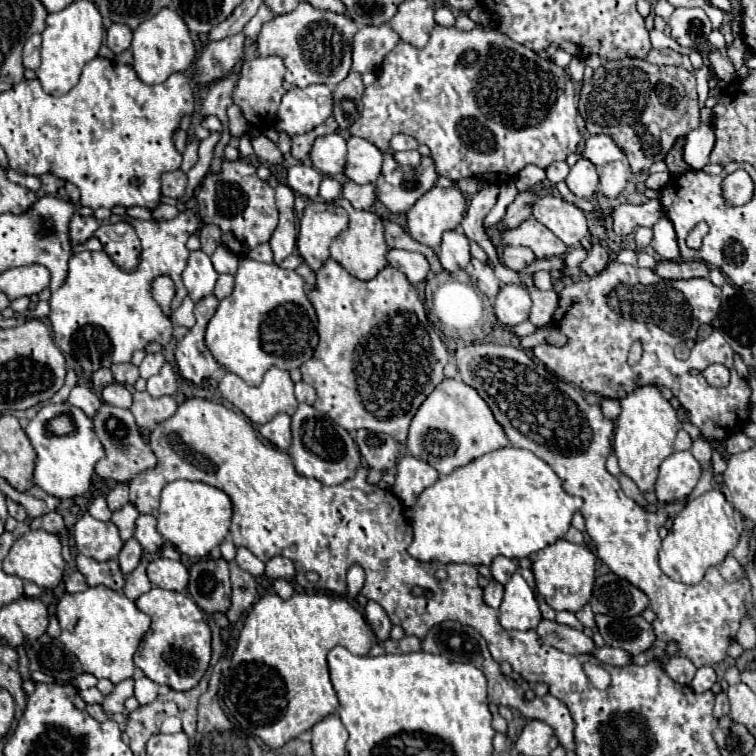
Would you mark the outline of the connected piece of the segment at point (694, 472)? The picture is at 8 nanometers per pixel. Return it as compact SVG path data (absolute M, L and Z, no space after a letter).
M689 450L673 452L667 456L659 468L659 478L655 486L657 500L663 504L683 502L699 482L703 468L693 458Z

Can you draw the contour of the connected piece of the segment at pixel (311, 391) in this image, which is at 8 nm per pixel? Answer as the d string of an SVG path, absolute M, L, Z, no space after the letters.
M297 382L297 384L295 384L295 398L297 398L299 402L309 402L309 404L313 404L315 398L317 398L317 394L315 394L315 388L313 388L313 386L309 386L309 384L305 384L305 382Z

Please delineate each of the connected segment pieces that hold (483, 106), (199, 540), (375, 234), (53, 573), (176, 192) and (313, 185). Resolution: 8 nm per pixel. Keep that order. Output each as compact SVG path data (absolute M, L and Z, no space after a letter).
M435 26L425 48L415 48L399 40L399 44L385 56L377 82L373 82L363 94L361 118L349 128L349 132L351 136L373 142L383 152L389 148L389 140L395 134L411 134L421 144L429 146L437 174L449 180L473 176L481 182L501 184L517 176L527 164L545 170L553 162L565 160L571 152L577 152L577 144L581 142L575 124L577 106L573 82L557 64L553 64L551 72L551 64L551 60L541 58L537 52L505 38L499 30L475 26L465 32L455 26Z
M177 480L167 484L161 492L157 530L175 548L179 548L181 554L191 558L205 558L227 536L231 526L231 514L233 514L233 504L223 490L209 486L205 482Z
M339 202L347 212L349 212L349 228L339 234L333 244L331 244L331 258L341 264L351 276L355 276L357 280L371 280L377 276L377 272L381 268L387 266L387 244L385 244L385 238L383 238L383 222L381 218L375 214L375 212L361 212L361 210L355 210L353 206L349 206L349 202Z
M31 530L23 534L9 550L7 558L3 560L3 570L5 574L19 576L21 580L33 582L39 588L55 588L63 574L65 574L65 560L61 556L61 542L55 534L49 534L45 530Z
M173 170L173 172L167 172L167 174L161 176L161 192L163 192L163 196L179 200L179 198L183 198L185 188L187 188L187 174L185 172Z
M295 164L287 172L287 186L311 200L317 200L319 196L319 184L321 184L321 174L307 164Z

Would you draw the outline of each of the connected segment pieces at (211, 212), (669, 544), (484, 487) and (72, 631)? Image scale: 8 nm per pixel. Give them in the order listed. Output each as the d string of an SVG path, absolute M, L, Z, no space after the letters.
M245 160L223 162L219 174L207 174L195 190L199 204L199 216L203 224L215 224L221 228L221 244L233 254L243 256L255 246L267 242L277 228L275 190L257 176L257 168Z
M709 490L695 500L689 500L685 510L673 520L673 528L663 540L659 550L661 570L677 582L699 584L711 566L717 566L725 556L737 546L743 532L741 514L727 502L725 494L719 490Z
M505 446L495 452L489 452L463 468L457 468L449 476L441 476L433 486L429 486L411 508L411 524L415 530L413 544L409 554L421 562L443 562L443 564L473 564L473 566L491 566L493 558L503 554L507 558L527 558L533 552L553 544L563 538L571 526L573 514L581 508L583 500L569 496L563 490L559 476L531 450Z
M95 586L79 594L65 594L57 604L57 618L63 630L59 640L77 656L85 672L95 678L107 678L113 684L133 676L133 654L151 624L149 616L143 614L133 600L111 588Z

